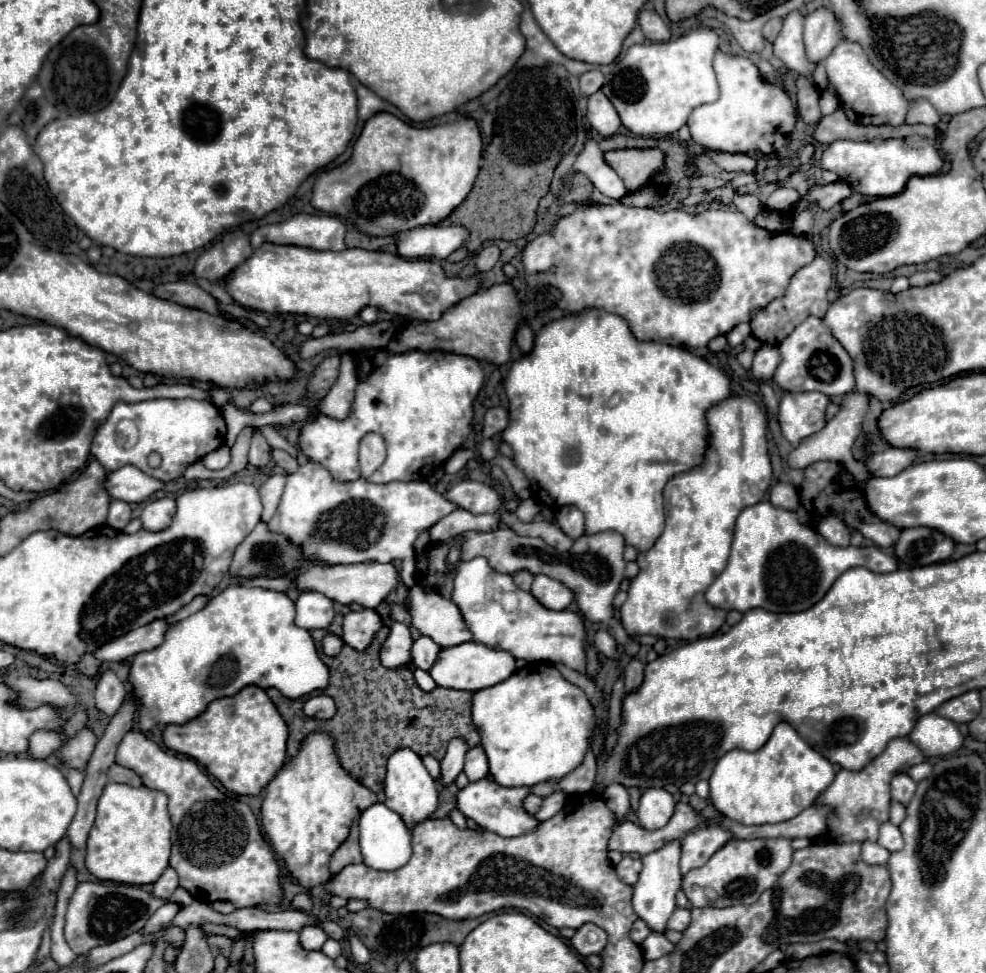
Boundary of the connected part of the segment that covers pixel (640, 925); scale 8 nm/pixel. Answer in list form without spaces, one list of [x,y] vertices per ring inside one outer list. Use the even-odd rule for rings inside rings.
[[[637,919],[637,921],[633,923],[633,929],[631,929],[631,939],[633,939],[637,945],[641,945],[649,933],[651,933],[651,929],[647,927],[647,923],[641,921],[641,919]]]

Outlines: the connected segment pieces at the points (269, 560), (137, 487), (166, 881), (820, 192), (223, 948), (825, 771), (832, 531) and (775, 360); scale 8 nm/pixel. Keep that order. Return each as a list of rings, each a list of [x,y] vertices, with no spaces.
[[[259,523],[245,541],[235,549],[233,561],[231,561],[231,577],[287,577],[301,569],[305,569],[311,561],[303,555],[303,549],[295,543],[291,543],[283,533],[275,533],[267,529],[267,523]]]
[[[125,465],[113,473],[109,473],[105,487],[109,489],[111,499],[121,499],[127,503],[143,503],[153,493],[163,489],[163,481],[151,475],[143,475],[135,465]]]
[[[167,867],[161,877],[153,883],[153,895],[163,899],[163,901],[169,901],[173,891],[179,887],[179,877],[175,875],[175,869],[173,867]]]
[[[837,181],[837,183],[831,183],[831,185],[813,187],[813,189],[809,191],[809,195],[805,195],[805,197],[797,203],[793,215],[797,215],[797,213],[799,213],[803,207],[807,207],[809,203],[817,203],[821,209],[831,209],[833,205],[841,203],[841,201],[847,199],[849,195],[851,195],[851,187],[849,187],[849,183],[845,183],[845,181]]]
[[[207,935],[207,939],[209,939],[209,945],[211,945],[211,951],[213,951],[213,955],[219,955],[219,953],[223,953],[225,957],[231,953],[231,939],[229,937],[217,937],[217,935]]]
[[[779,723],[769,741],[755,753],[733,749],[723,755],[709,777],[709,799],[725,817],[743,825],[781,823],[813,805],[817,795],[831,785],[833,765],[809,747],[789,723]]]
[[[827,515],[823,519],[817,521],[817,531],[831,543],[837,547],[847,547],[849,545],[849,535],[851,529],[835,515]]]
[[[763,345],[753,359],[751,375],[757,381],[771,381],[777,367],[779,367],[779,349],[773,345]]]

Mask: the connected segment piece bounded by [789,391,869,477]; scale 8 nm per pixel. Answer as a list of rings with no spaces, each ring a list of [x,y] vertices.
[[[861,391],[847,393],[843,397],[841,405],[839,405],[837,415],[819,433],[803,439],[801,445],[795,451],[791,451],[789,465],[795,467],[795,469],[805,469],[805,467],[809,467],[811,463],[817,463],[817,461],[841,461],[841,463],[845,463],[849,467],[849,471],[855,477],[861,477],[859,475],[859,463],[853,459],[851,447],[853,447],[857,435],[861,433],[861,425],[863,425],[863,419],[865,419],[867,409],[869,409],[869,395],[863,395]]]

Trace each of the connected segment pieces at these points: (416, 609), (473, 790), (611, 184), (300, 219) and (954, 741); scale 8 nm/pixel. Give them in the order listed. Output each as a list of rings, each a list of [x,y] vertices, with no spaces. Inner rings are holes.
[[[409,589],[409,615],[411,625],[443,649],[473,639],[457,605],[433,589]]]
[[[481,779],[481,781],[475,781],[475,783],[469,783],[467,787],[459,789],[457,793],[457,809],[467,817],[467,819],[473,819],[479,827],[487,829],[487,831],[493,831],[501,837],[517,837],[517,835],[523,835],[523,833],[529,833],[533,831],[539,821],[533,819],[521,805],[521,801],[533,793],[533,787],[513,787],[513,789],[507,789],[507,787],[501,787],[493,781],[487,781],[487,779]]]
[[[591,137],[585,143],[585,149],[579,153],[573,169],[575,171],[581,171],[603,195],[607,195],[611,199],[621,199],[621,197],[627,195],[623,181],[605,163],[603,151],[599,149],[599,141],[595,137]]]
[[[297,213],[297,215],[289,217],[287,221],[273,223],[273,225],[263,225],[263,227],[255,229],[251,233],[251,245],[257,249],[261,243],[289,243],[289,245],[319,249],[319,251],[343,251],[343,249],[347,249],[345,235],[347,235],[347,225],[341,217]]]
[[[937,713],[923,715],[913,727],[909,739],[920,748],[926,758],[953,754],[964,743],[957,725],[951,719],[939,717]]]

